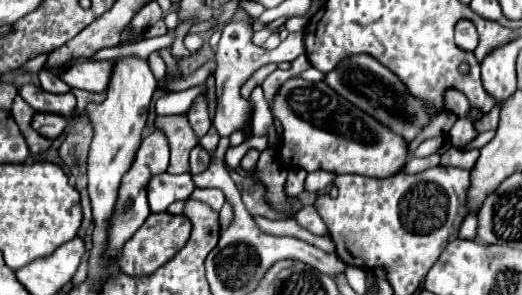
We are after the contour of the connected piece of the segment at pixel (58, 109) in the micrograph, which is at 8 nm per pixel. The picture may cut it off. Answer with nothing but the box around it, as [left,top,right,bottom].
[19,84,76,116]

